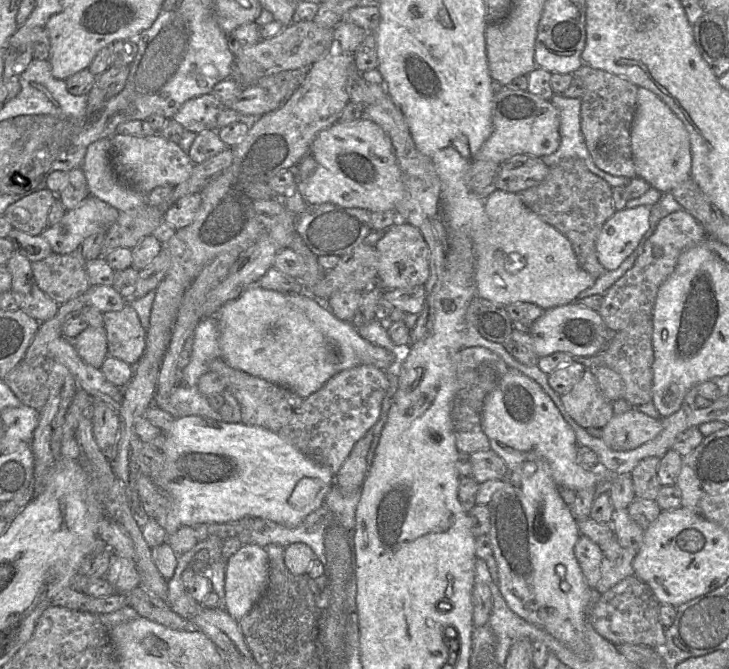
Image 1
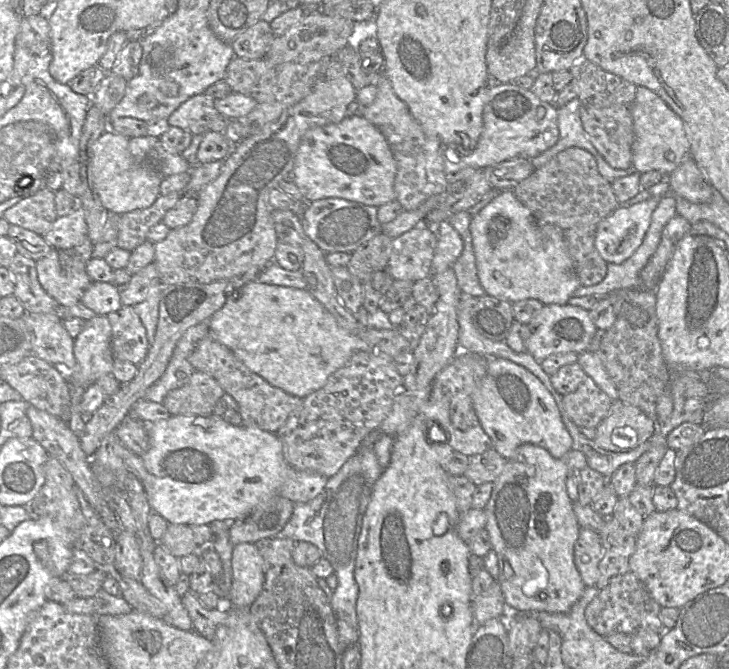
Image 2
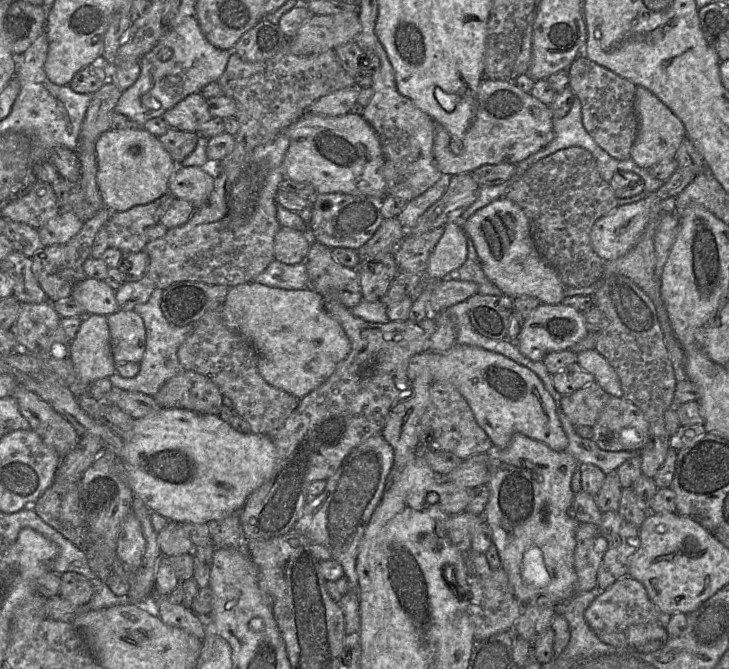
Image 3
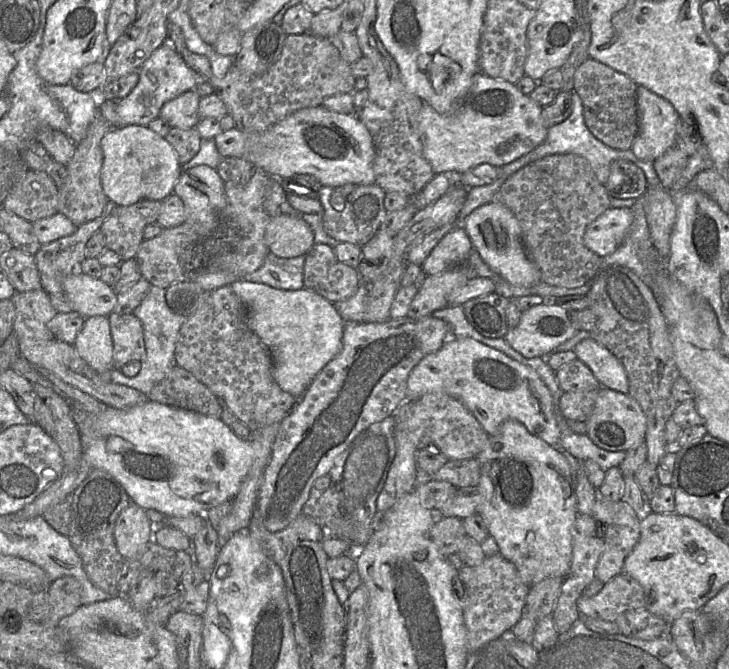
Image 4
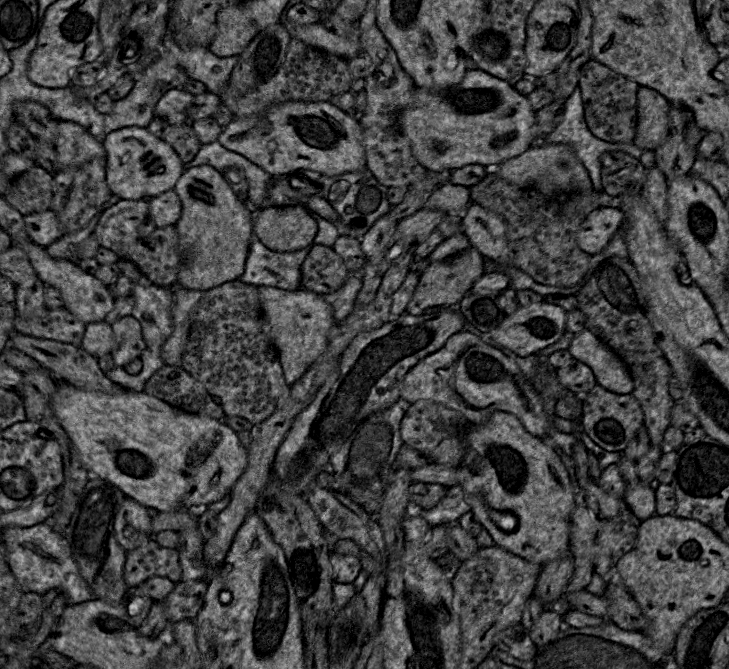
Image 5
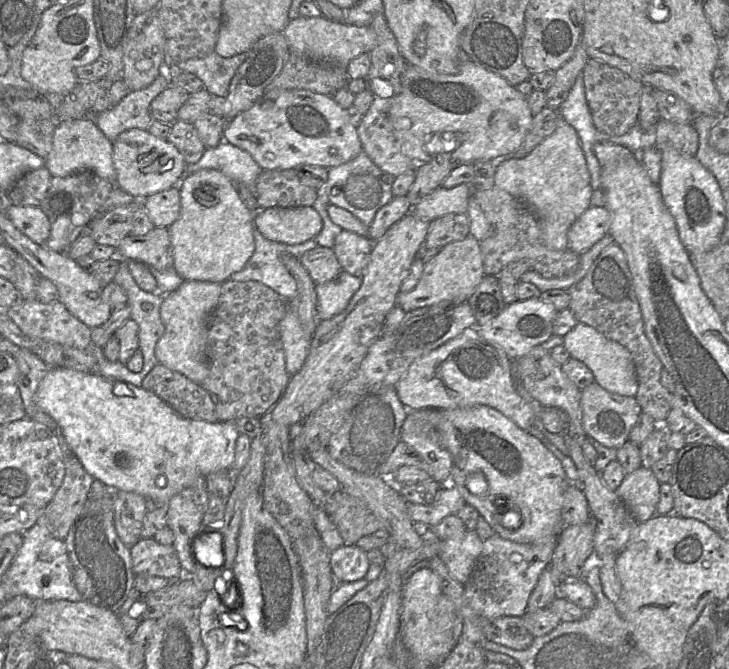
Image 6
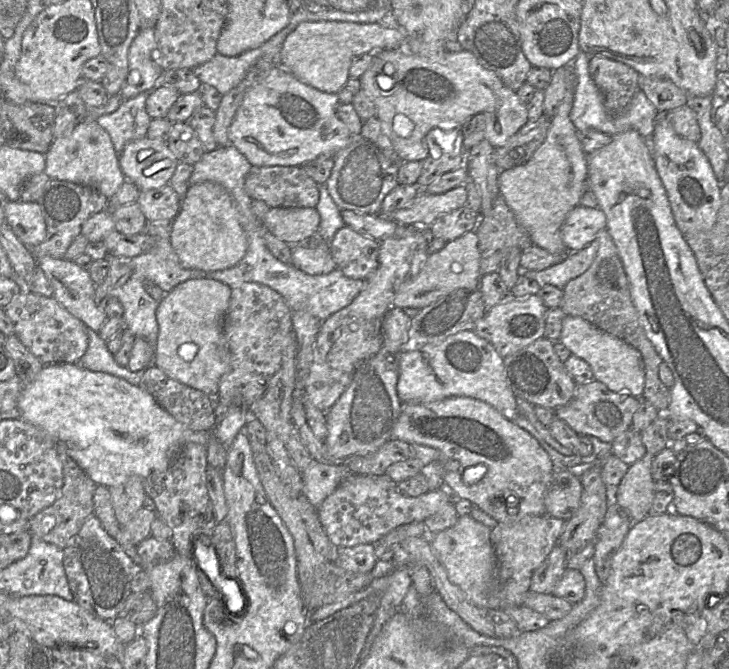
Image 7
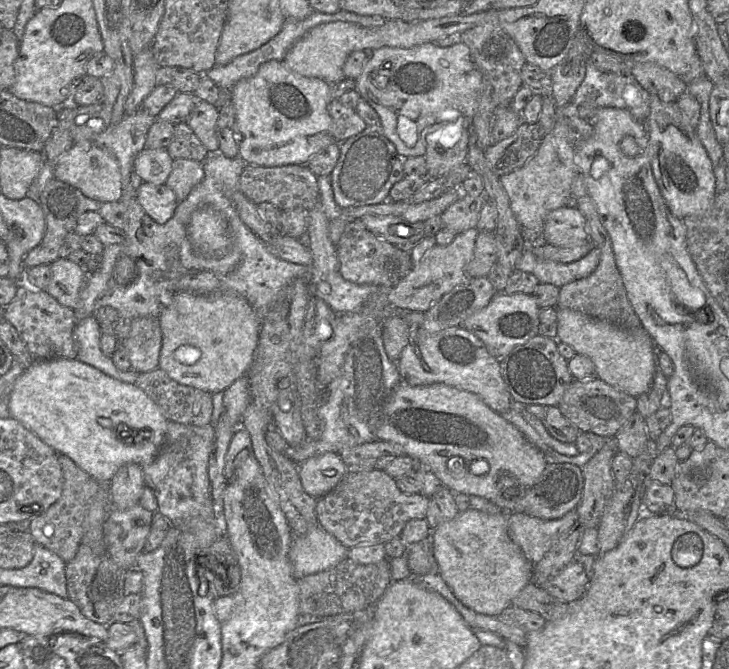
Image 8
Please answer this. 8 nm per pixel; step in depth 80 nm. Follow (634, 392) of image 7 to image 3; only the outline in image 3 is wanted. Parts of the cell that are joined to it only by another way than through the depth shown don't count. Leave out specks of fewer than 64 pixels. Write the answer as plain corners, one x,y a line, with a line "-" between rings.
595,349
584,350
577,355
576,363
594,376
595,383
608,395
622,397
623,391
616,371
599,352

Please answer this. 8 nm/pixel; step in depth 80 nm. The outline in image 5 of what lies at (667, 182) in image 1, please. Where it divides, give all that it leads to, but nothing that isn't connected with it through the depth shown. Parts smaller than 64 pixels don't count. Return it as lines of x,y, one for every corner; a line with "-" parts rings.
639,86
637,126
633,143
642,150
655,151
670,135
668,114
671,103
656,90

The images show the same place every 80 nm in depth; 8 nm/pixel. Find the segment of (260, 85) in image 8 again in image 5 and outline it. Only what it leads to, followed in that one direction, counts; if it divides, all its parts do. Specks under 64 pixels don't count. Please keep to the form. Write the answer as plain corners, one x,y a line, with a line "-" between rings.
290,101
264,112
233,118
217,142
238,153
272,177
289,176
299,169
334,177
366,168
365,150
358,122
328,102

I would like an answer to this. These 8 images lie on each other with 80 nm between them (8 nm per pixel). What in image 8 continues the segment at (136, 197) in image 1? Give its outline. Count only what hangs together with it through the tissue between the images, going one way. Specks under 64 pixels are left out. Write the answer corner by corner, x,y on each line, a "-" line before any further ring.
143,149
135,158
133,172
144,183
151,185
165,184
172,171
173,158
167,149

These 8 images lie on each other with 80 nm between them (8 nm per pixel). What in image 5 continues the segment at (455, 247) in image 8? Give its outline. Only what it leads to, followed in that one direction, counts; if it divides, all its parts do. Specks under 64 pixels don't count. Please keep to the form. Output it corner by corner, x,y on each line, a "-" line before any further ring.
473,246
458,255
443,261
431,262
424,273
420,276
419,283
409,301
406,311
413,316
422,315
426,308
432,306
457,307
459,302
470,292
473,284
485,274
482,254

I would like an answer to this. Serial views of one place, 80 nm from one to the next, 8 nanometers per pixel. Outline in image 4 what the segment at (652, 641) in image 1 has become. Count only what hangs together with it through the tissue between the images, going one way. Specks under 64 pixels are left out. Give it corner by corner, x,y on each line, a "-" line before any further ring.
624,573
612,578
595,596
581,595
577,600
581,617
609,622
615,622
621,613
635,608
645,608
644,590
636,580

